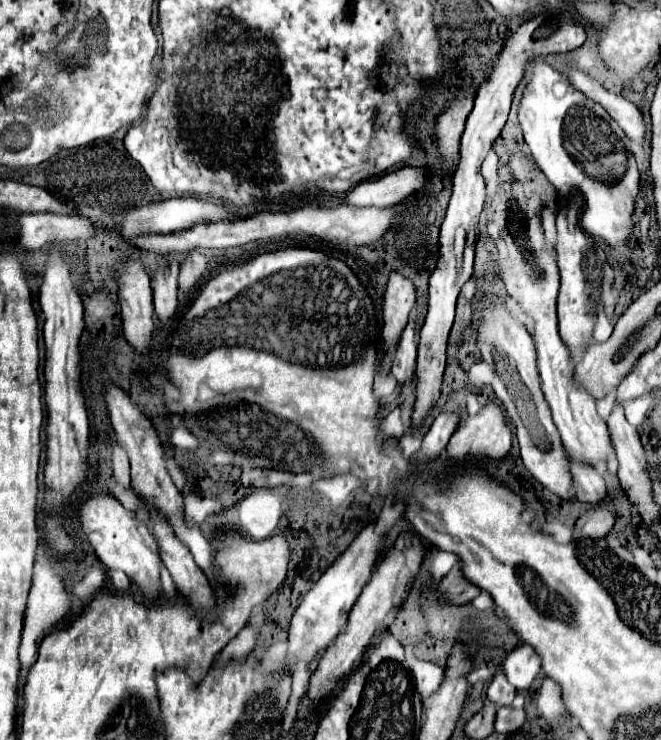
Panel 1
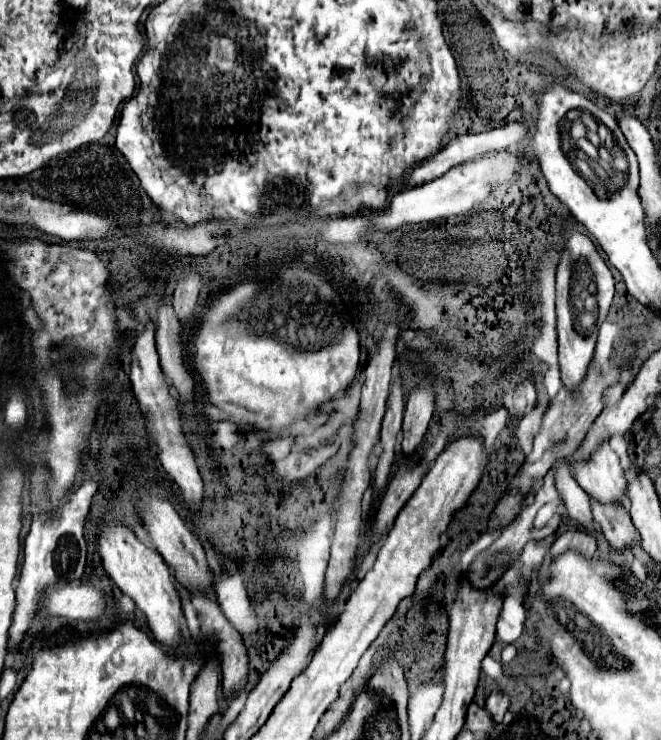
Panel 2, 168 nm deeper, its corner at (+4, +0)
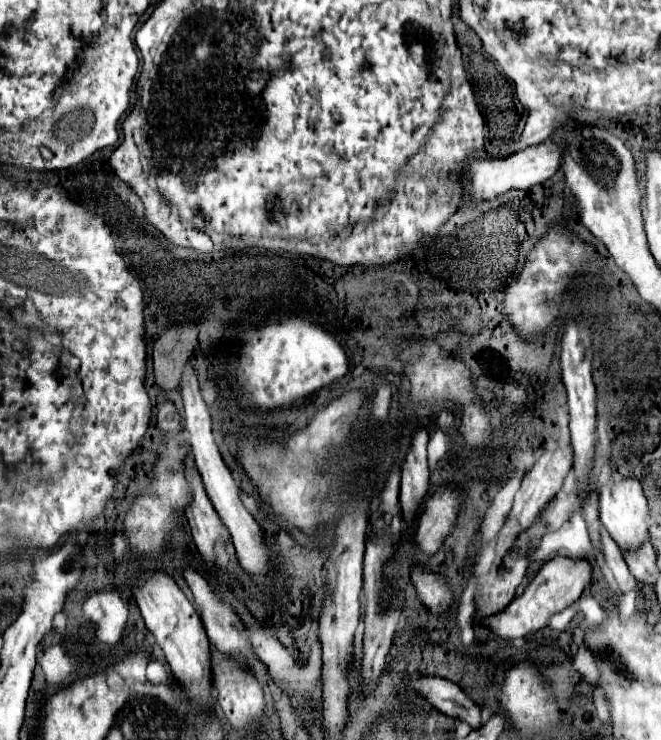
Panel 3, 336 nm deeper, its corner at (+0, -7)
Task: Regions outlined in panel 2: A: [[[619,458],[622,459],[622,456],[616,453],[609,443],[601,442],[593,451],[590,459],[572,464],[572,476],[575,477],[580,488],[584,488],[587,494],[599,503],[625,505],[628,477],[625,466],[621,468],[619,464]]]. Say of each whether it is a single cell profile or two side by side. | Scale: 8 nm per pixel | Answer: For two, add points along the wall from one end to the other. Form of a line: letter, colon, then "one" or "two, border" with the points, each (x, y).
A: one

